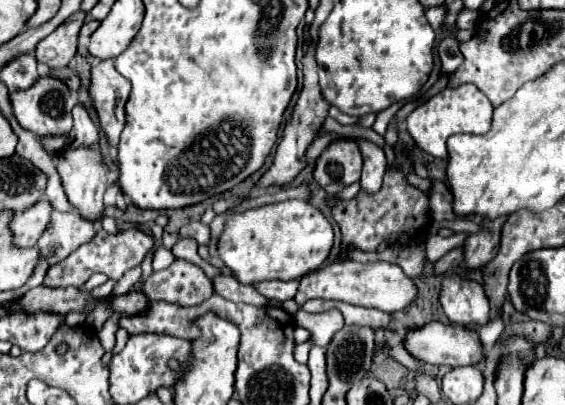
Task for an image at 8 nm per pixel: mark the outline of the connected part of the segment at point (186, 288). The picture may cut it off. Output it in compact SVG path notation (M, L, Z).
M177 259L169 269L153 273L151 279L145 281L143 293L151 301L163 299L181 301L181 305L199 305L199 301L211 297L213 283L201 267L185 259Z

